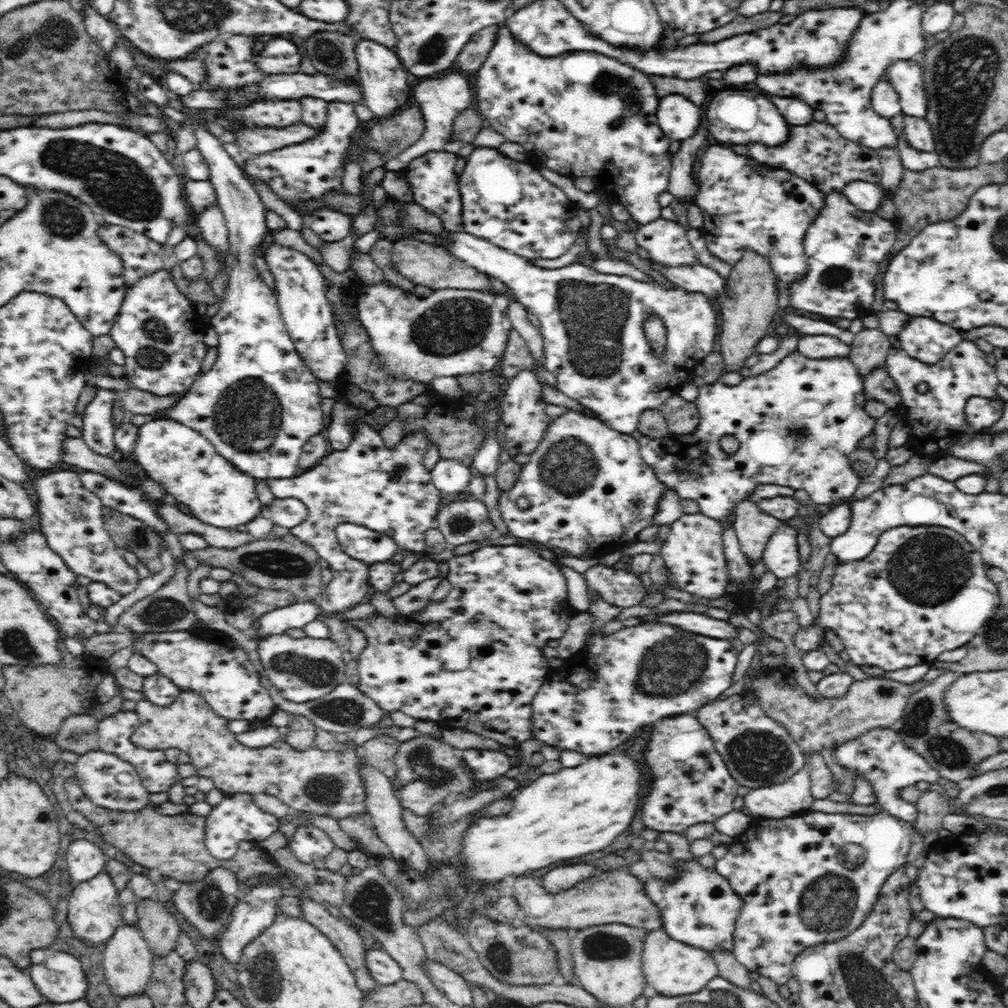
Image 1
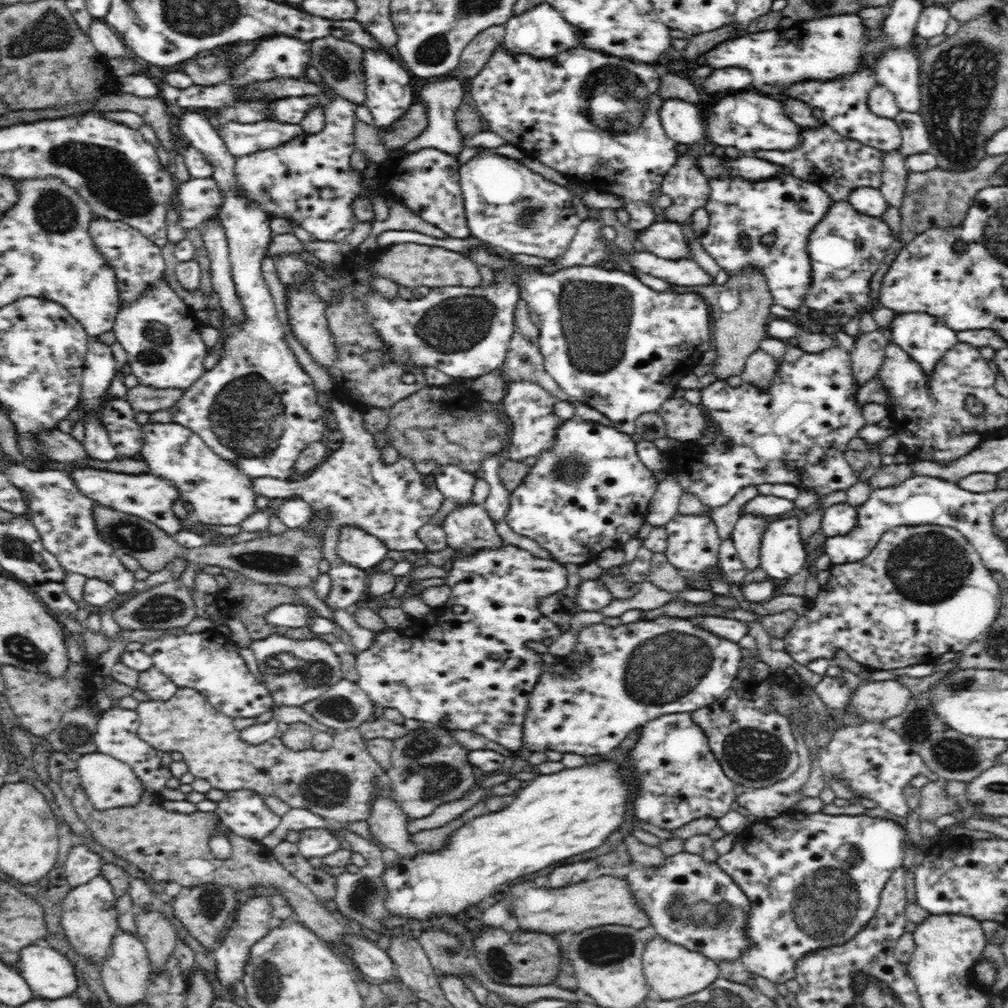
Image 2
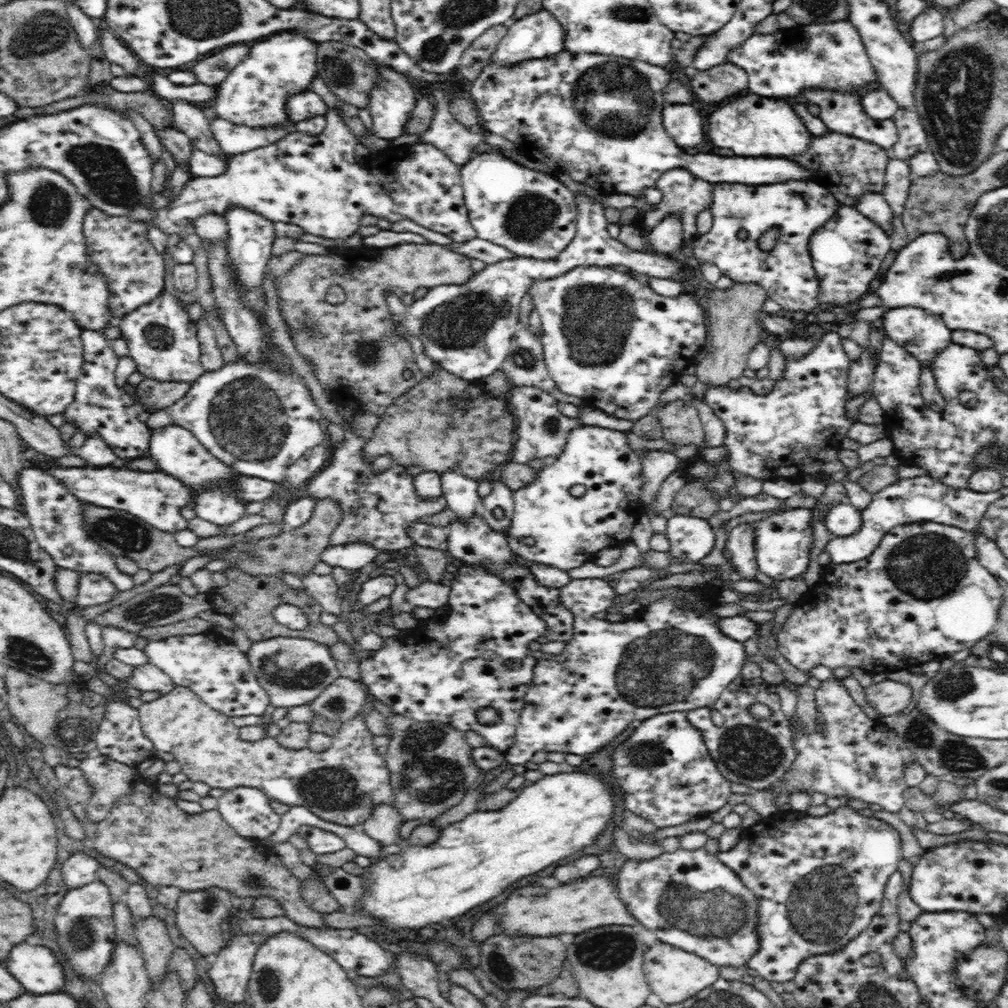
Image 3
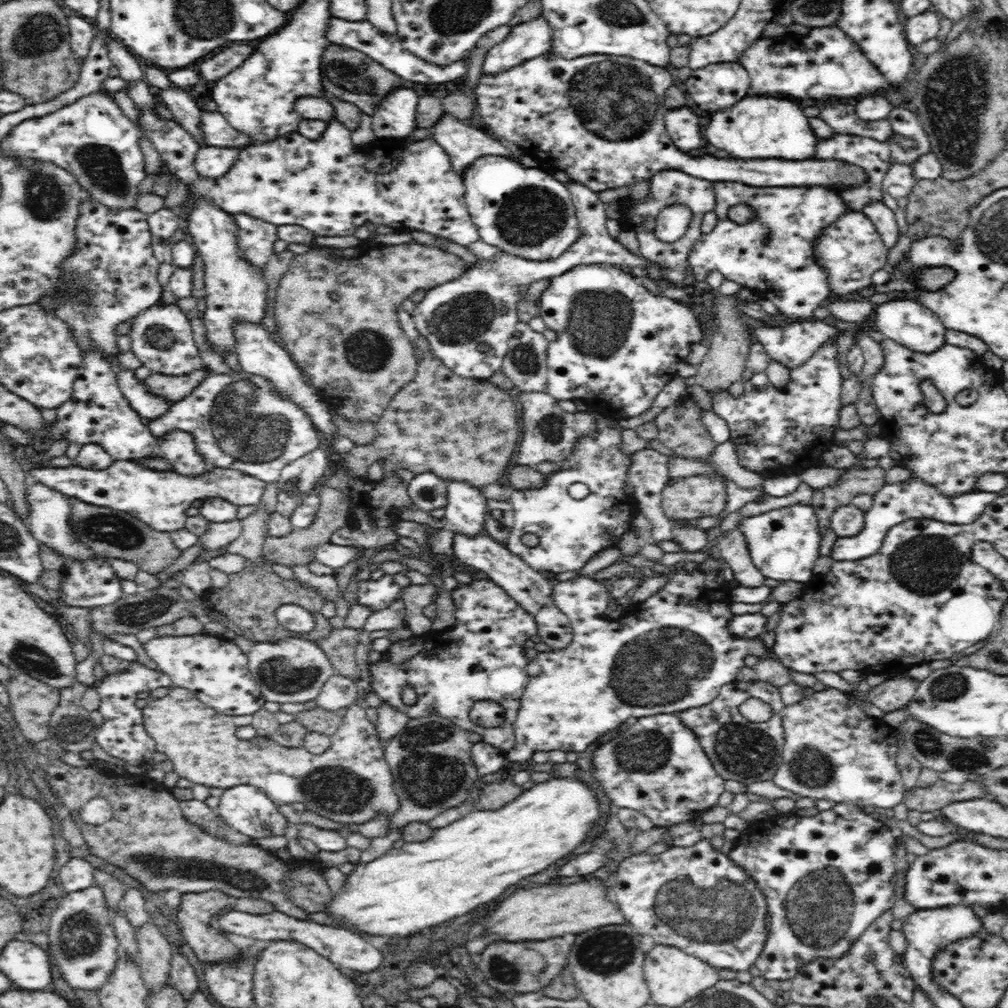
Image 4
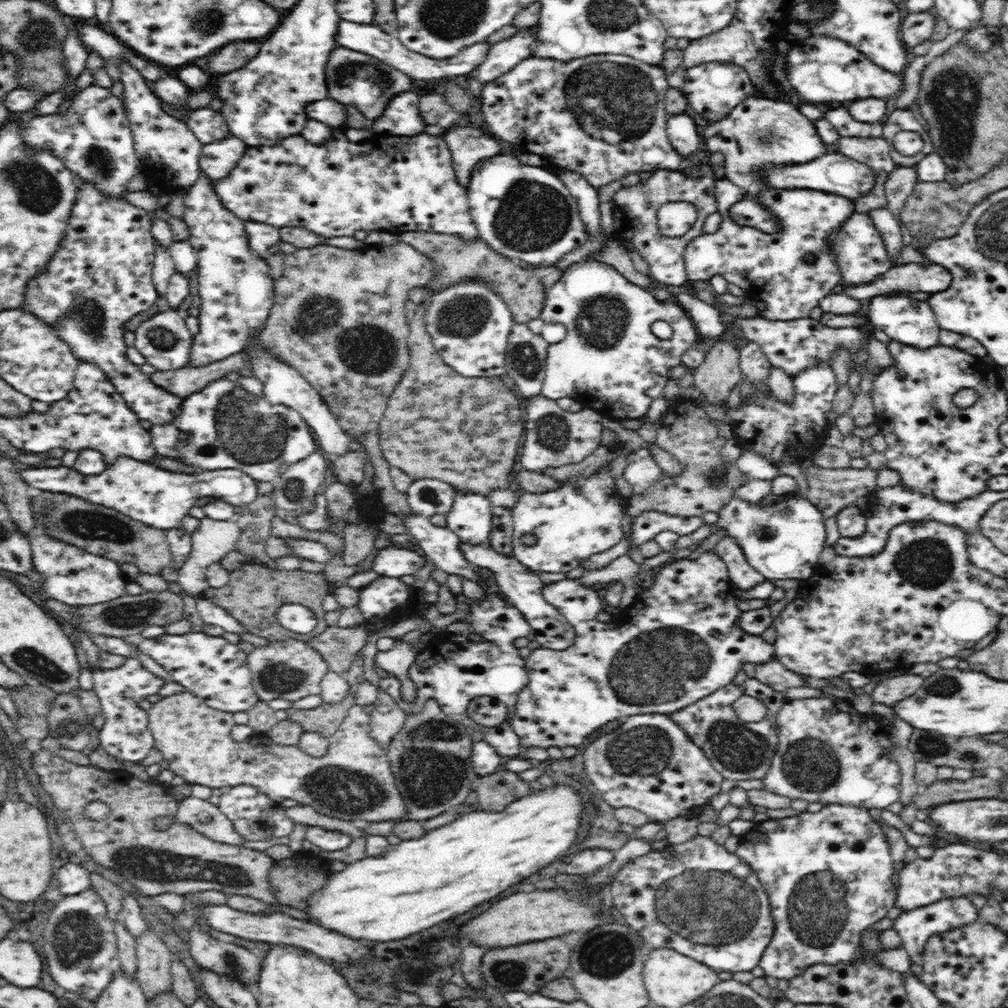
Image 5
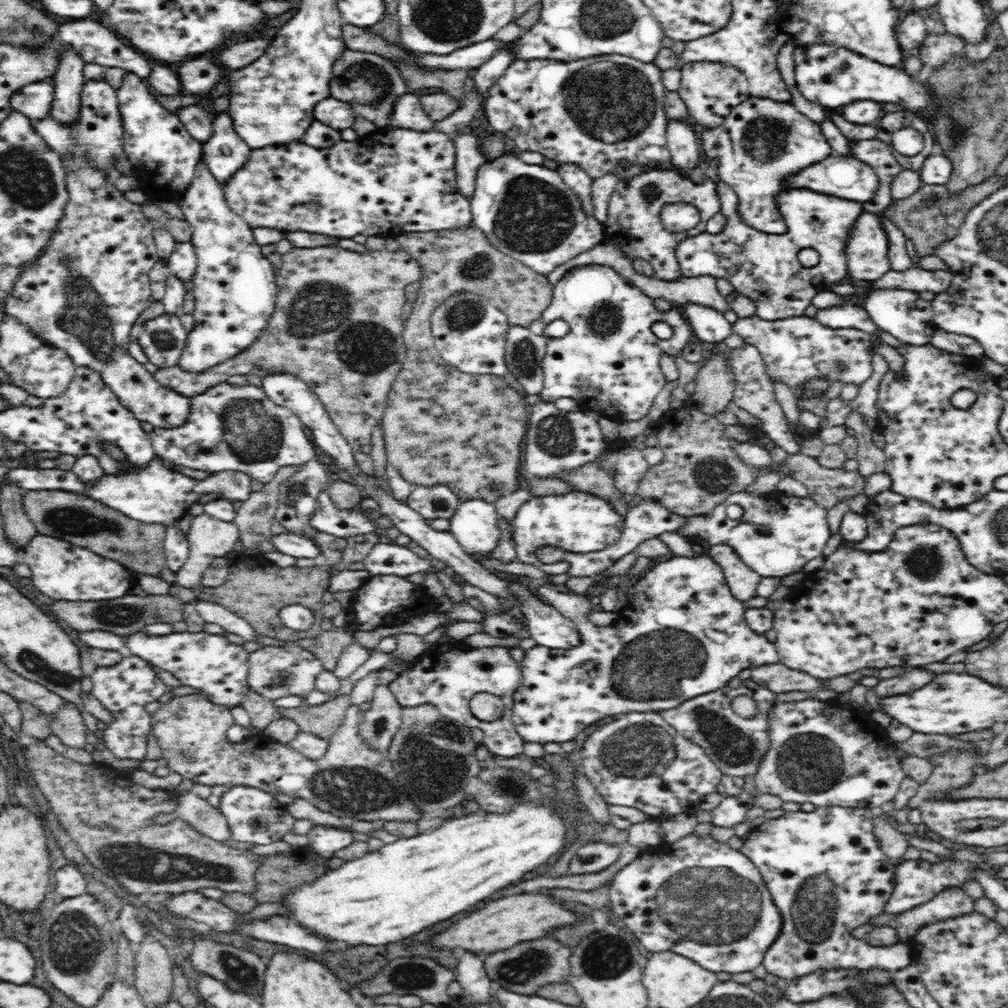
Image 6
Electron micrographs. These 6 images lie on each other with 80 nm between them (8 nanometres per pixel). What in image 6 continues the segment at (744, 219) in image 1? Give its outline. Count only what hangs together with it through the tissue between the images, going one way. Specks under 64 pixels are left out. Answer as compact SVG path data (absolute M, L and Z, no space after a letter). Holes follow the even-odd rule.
M724 182L717 183L718 197L721 203L721 214L727 219L724 231L720 234L704 234L686 238L676 246L676 258L682 276L710 275L718 280L730 281L740 295L748 296L756 304L756 314L761 320L784 320L792 316L804 316L806 308L812 305L812 291L829 290L830 286L842 280L848 275L848 256L845 249L851 236L852 226L863 214L862 203L852 200L840 199L836 196L824 195L820 192L812 192L808 188L794 188L788 192L782 192L777 197L779 212L786 223L786 231L780 235L768 234L756 231L740 217L736 192L730 190L730 186ZM805 248L814 249L818 254L819 262L812 267L803 267L798 261L798 253Z

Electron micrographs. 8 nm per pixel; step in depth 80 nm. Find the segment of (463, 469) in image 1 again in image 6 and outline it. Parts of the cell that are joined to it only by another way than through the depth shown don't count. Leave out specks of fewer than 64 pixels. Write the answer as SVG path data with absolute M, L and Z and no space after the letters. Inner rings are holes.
M462 500L449 519L449 531L469 555L491 555L500 540L498 516L495 506L485 500Z

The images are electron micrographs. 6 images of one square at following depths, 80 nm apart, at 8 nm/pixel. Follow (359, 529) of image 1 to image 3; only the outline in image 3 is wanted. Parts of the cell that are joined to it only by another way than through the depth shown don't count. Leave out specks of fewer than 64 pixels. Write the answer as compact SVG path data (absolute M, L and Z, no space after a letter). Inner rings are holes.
M348 542L348 544L328 545L323 551L321 560L330 566L339 566L347 570L358 571L362 566L372 562L381 549L374 548L365 542Z

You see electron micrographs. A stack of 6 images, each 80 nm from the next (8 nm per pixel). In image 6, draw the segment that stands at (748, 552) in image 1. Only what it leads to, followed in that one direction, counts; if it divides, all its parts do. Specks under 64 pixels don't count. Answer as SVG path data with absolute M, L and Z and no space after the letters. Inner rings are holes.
M727 544L711 545L703 554L715 560L721 567L725 581L734 598L741 601L750 600L756 596L757 584L762 576L754 572Z

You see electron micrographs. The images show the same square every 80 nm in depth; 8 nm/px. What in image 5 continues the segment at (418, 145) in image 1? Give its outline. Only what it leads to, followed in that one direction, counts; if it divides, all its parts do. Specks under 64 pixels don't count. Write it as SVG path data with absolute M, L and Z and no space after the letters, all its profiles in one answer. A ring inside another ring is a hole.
M463 125L450 126L442 133L452 153L453 168L460 186L468 190L471 177L480 160L500 155L502 146L495 136L485 135L480 129Z

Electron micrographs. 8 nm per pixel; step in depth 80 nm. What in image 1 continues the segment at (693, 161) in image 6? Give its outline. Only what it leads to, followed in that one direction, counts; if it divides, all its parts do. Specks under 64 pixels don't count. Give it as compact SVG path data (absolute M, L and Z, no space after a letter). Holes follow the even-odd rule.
M668 94L659 98L657 121L671 140L688 140L700 127L702 107L681 94Z

